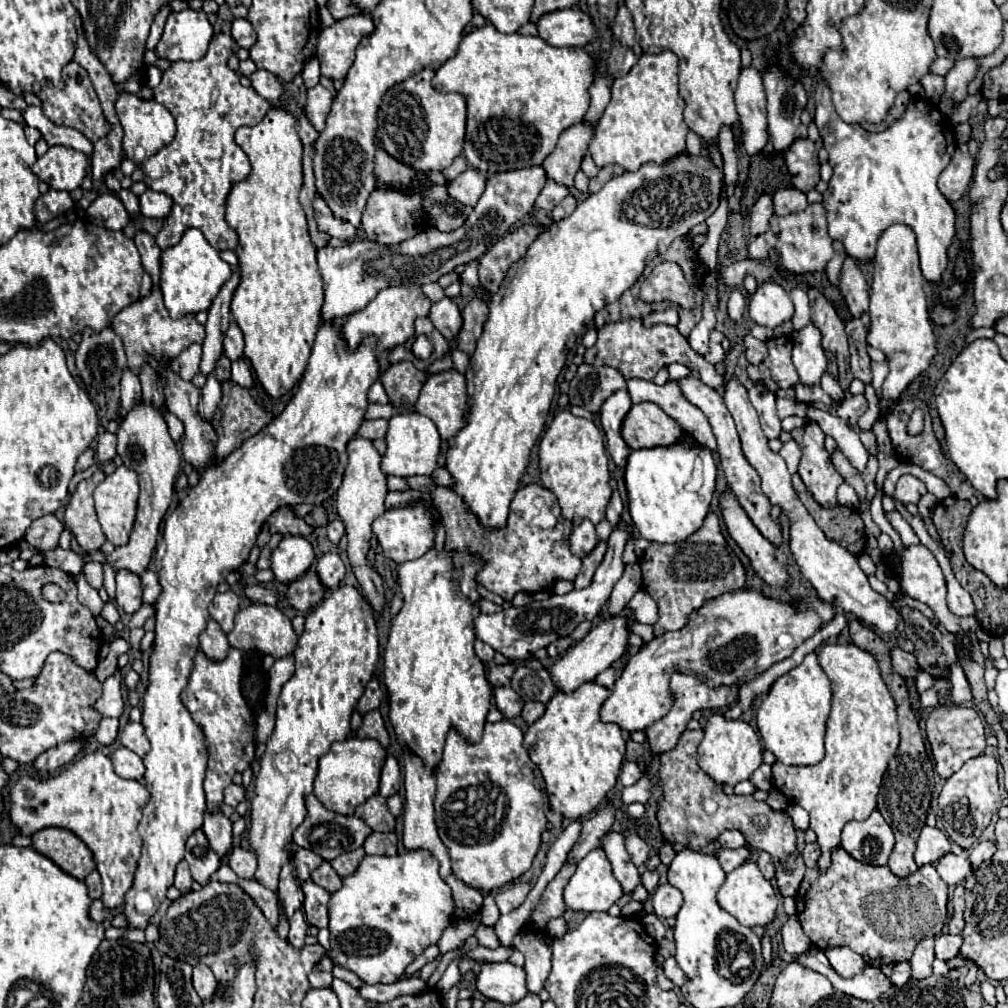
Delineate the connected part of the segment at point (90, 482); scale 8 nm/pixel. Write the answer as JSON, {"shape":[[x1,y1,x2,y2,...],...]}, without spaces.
{"shape":[[96,470,88,480,82,480,78,484,76,492,72,494,72,498,66,506,66,514,64,514,66,526,72,530,80,548,86,554,98,552,100,546,106,542,106,536,96,520,94,500,92,500,92,492,102,480,104,480,102,470]]}

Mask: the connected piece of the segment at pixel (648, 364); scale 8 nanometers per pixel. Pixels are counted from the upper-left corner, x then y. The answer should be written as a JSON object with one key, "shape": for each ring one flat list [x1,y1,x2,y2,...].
{"shape":[[630,318,622,322,608,322,602,328,598,328,598,342,586,350,584,362,592,366,610,366,622,372,624,378,642,378,642,380,654,380,656,372,662,366,668,366,672,362,680,362,692,370,692,376,700,378,710,388,722,388,724,378,716,372,716,368,704,360,704,356,696,354,688,340,678,332,676,326,668,324,654,324,644,326,642,318]]}

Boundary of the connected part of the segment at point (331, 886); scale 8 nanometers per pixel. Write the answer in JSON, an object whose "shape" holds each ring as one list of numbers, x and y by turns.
{"shape":[[322,862,320,868,314,870,314,874,312,874,312,882,318,884,318,886,322,886,324,890,328,890,330,894,342,888,342,878,332,870,332,866,330,866,328,862]]}

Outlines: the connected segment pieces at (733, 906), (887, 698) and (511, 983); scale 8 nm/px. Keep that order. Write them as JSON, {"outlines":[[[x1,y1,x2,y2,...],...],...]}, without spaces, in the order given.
{"outlines":[[[744,862,736,870,732,870,726,876,726,882,718,890,718,902,724,910,728,910,740,924,754,928,754,926,766,926,776,918,778,910,778,898,774,894,772,884,762,876,758,866,754,862]],[[824,644,818,650,818,662,832,684,832,704,830,716,826,720,826,756,814,766,786,766,780,762,772,764,774,788,780,790,790,802,806,808,810,812,810,828,818,834,818,844,822,856,830,856,834,848,840,846,840,832,850,820,866,820,876,808,876,796,882,784,882,776,888,768,890,758,898,748,898,722,896,704,880,676,878,664,872,654,854,644]],[[482,962,476,988,488,1000,514,1004,528,994,524,968,510,962]]]}

